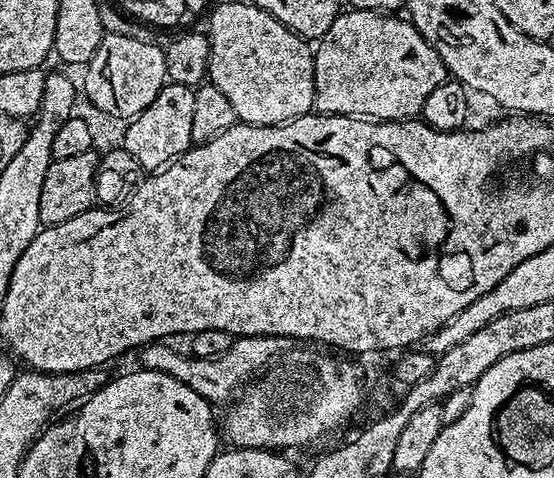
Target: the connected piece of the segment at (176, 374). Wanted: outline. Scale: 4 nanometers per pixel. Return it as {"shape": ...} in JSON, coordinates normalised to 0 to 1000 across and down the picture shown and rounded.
{"shape":[[[502,703],[424,705],[415,732],[408,732],[408,741],[388,745],[377,753],[345,741],[330,745],[329,738],[316,736],[303,720],[309,718],[283,715],[260,722],[249,736],[249,745],[253,745],[251,768],[269,770],[280,778],[307,782],[314,791],[321,791],[321,799],[343,808],[343,816],[350,816],[350,824],[365,824],[365,833],[372,833],[390,849],[404,843],[410,847],[413,841],[424,839],[435,814],[457,791],[468,789],[493,759],[489,753],[498,743],[500,751],[509,736],[509,726],[505,728],[509,711]]]}

